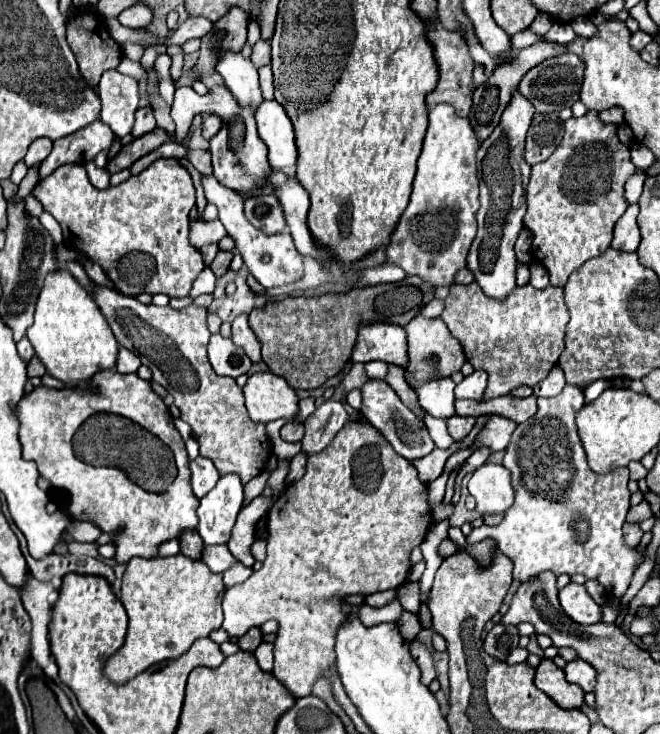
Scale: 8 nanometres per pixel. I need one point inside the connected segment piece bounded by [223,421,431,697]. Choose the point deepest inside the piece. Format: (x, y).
(347, 527)

